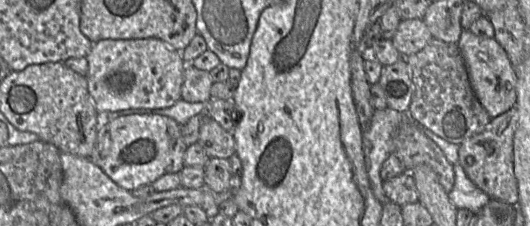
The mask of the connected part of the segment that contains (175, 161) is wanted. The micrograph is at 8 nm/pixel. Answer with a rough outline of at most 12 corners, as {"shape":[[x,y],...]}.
{"shape":[[134,114],[101,126],[89,158],[132,191],[184,168],[182,126]]}

